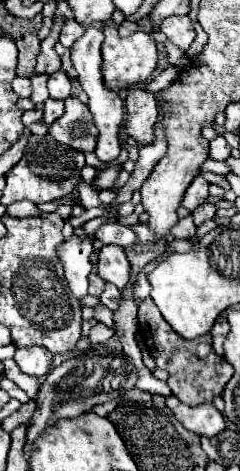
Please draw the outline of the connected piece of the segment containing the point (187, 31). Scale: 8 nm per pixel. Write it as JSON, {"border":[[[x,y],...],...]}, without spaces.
{"border":[[[166,17],[160,25],[160,31],[168,37],[170,43],[178,45],[184,51],[188,51],[188,47],[192,45],[192,41],[196,37],[190,17]]]}

